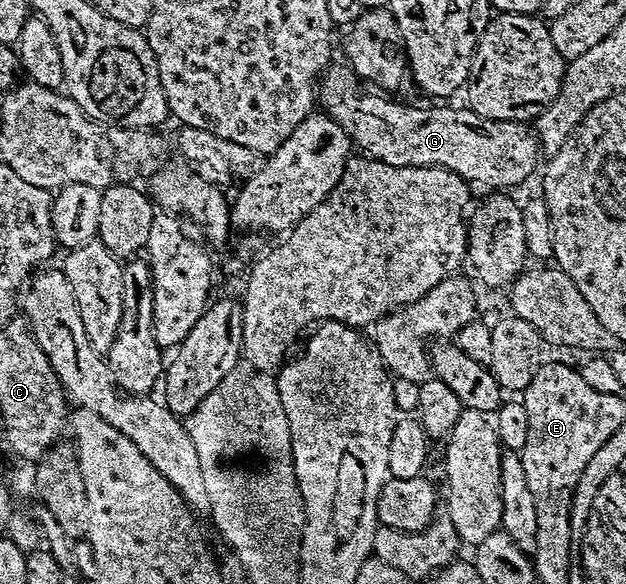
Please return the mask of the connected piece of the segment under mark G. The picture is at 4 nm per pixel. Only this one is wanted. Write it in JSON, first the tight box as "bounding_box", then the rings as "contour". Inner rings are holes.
{"bounding_box":[319,66,539,190],"contour":[[[330,66],[325,69],[325,75],[319,81],[319,108],[324,115],[329,116],[335,121],[339,127],[349,136],[353,141],[353,147],[362,157],[370,160],[378,160],[387,166],[395,168],[445,168],[448,172],[454,172],[459,178],[465,180],[466,184],[476,186],[478,184],[481,188],[489,188],[485,190],[513,190],[509,188],[517,188],[520,184],[525,184],[529,180],[529,175],[537,168],[537,156],[539,157],[539,141],[531,131],[530,125],[525,122],[518,122],[515,120],[498,120],[496,122],[491,120],[484,120],[481,116],[476,116],[468,107],[462,108],[404,108],[401,104],[396,104],[393,98],[386,98],[384,95],[372,96],[368,92],[370,89],[354,74],[353,69],[348,66],[336,68]]]}

